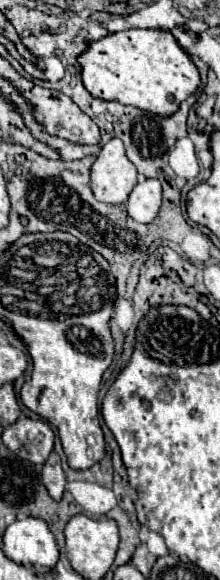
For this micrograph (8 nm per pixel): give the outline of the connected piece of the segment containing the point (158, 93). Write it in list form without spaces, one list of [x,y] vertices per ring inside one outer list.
[[[128,29],[110,33],[88,45],[80,55],[84,87],[98,99],[132,105],[160,117],[176,113],[180,103],[200,87],[200,75],[192,57],[178,45],[172,33],[160,29]]]

